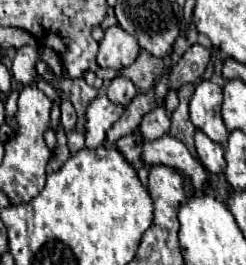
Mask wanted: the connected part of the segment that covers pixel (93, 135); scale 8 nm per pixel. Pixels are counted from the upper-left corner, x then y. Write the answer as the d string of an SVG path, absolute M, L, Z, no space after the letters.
M100 95L88 105L86 111L86 147L100 147L106 139L106 131L122 117L124 105L112 103L106 95Z

